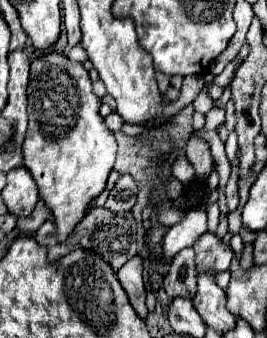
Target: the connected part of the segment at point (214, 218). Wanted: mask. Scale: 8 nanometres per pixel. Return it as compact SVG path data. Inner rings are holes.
M217 203L210 204L206 208L206 214L207 214L207 224L208 224L208 231L211 233L214 233L217 231L218 224L219 224L219 206Z

